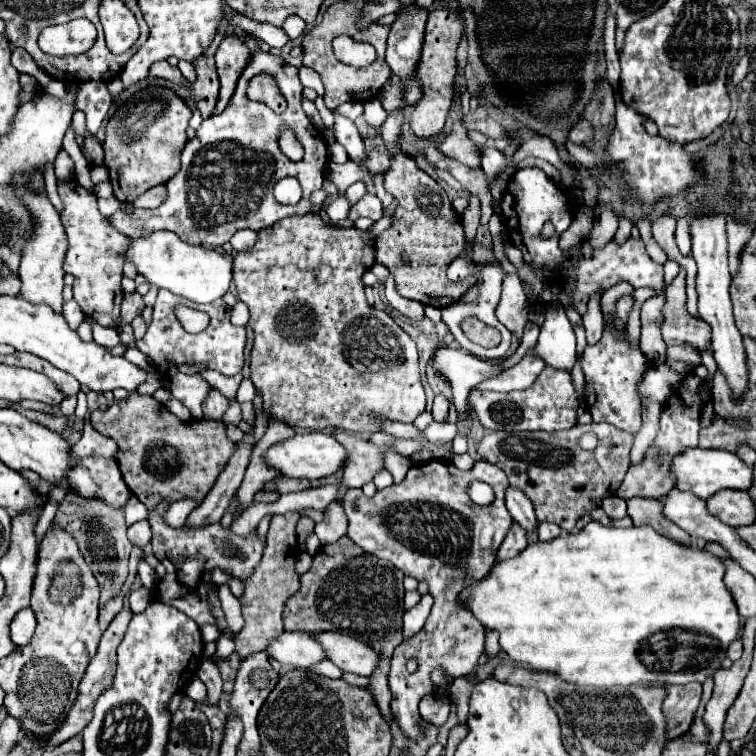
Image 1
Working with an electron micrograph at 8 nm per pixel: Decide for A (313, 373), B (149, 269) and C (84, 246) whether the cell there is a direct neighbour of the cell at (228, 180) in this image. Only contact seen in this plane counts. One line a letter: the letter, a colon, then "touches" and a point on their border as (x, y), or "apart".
A: touches (284, 217)
B: touches (164, 229)
C: touches (116, 229)

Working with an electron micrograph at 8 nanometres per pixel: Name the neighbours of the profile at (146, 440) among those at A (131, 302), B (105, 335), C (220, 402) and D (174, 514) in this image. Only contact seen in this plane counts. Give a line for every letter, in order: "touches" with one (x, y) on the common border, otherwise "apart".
A: apart
B: apart
C: touches (211, 420)
D: touches (185, 498)

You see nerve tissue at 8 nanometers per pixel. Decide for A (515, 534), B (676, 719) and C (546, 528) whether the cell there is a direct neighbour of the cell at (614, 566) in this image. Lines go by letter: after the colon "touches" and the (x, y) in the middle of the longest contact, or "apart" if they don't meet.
A: touches (513, 556)
B: touches (682, 683)
C: touches (551, 539)

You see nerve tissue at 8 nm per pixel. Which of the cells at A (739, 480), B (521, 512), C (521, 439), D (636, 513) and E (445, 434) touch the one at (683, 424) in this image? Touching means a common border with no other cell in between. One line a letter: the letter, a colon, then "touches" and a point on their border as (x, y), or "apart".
A: touches (671, 462)
B: apart
C: touches (623, 479)
D: touches (644, 497)
E: apart

